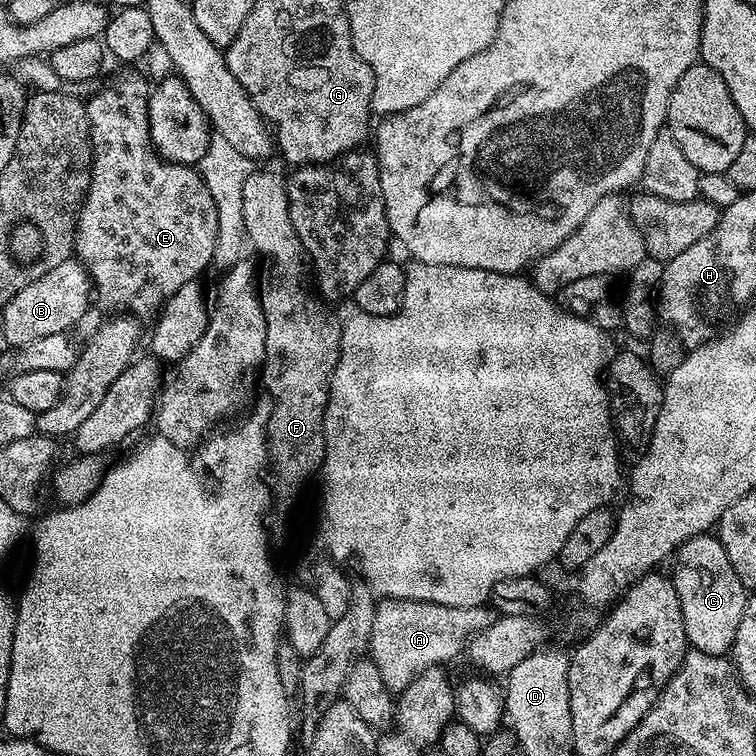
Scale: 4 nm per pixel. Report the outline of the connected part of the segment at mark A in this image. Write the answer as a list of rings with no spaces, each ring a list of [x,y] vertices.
[[[396,600],[396,612],[388,616],[388,608],[382,607],[380,603],[377,605],[376,611],[380,613],[380,616],[374,618],[376,628],[371,628],[368,652],[382,676],[382,682],[386,682],[391,692],[394,694],[404,692],[413,678],[424,672],[425,667],[446,664],[446,661],[457,659],[462,654],[462,651],[456,648],[456,632],[452,632],[456,624],[452,624],[452,620],[456,620],[456,612],[464,612],[466,609],[466,607],[440,606],[437,603],[418,602],[417,600]]]

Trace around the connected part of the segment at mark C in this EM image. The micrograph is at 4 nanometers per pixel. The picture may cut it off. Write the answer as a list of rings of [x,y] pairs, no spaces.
[[[705,534],[690,538],[676,549],[675,560],[670,579],[680,599],[689,645],[697,652],[714,656],[731,653],[749,593],[738,574],[734,574],[734,566],[730,566],[730,558],[726,558],[719,535]]]

